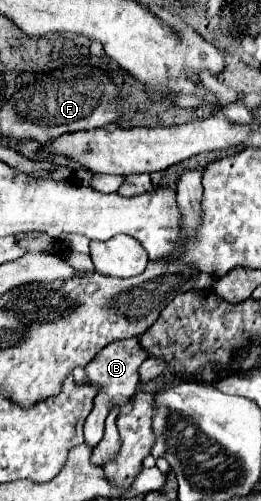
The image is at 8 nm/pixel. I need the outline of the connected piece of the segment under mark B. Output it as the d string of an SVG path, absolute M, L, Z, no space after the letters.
M127 338L127 340L117 340L117 342L111 342L109 346L105 346L97 354L97 358L85 368L85 372L89 374L91 386L101 388L101 392L95 396L93 410L91 410L91 414L87 416L87 422L85 422L85 442L87 444L97 446L97 442L103 438L103 426L105 426L105 416L107 416L109 408L111 406L123 406L137 392L137 386L139 386L137 368L141 366L141 362L147 356L149 354L145 354L145 350L137 342L137 338Z

